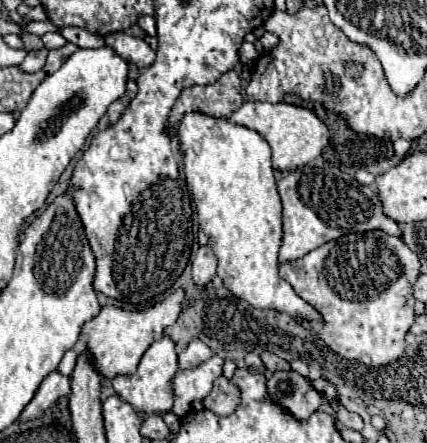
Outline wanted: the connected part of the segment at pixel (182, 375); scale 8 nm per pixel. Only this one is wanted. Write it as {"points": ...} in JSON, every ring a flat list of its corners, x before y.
{"points":[[212,355,206,363,198,365,196,369,178,371,172,387,174,387,174,413,186,415,190,403,204,399,212,391,212,383,216,377,222,375,224,359,220,355]]}

